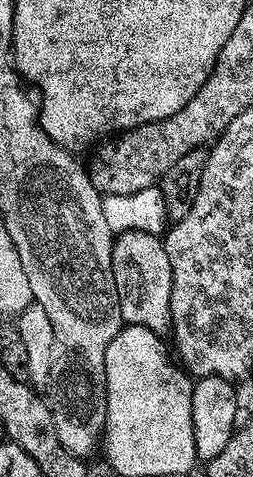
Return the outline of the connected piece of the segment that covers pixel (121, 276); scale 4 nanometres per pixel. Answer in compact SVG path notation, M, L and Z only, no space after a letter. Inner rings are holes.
M120 231L114 236L111 245L111 268L115 278L115 292L119 298L119 308L124 324L144 327L160 337L171 330L171 290L173 289L173 269L169 269L169 253L163 239L144 231Z

